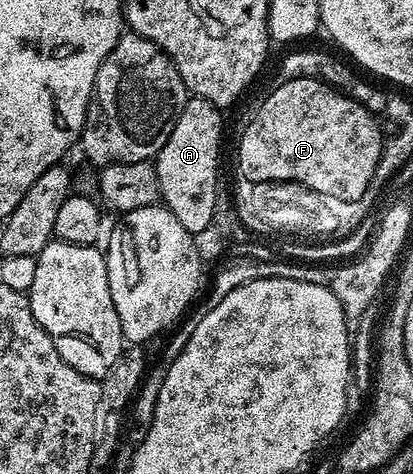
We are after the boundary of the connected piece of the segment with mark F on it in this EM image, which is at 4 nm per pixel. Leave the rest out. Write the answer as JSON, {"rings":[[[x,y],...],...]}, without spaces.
{"rings":[[[315,77],[281,81],[278,86],[258,107],[253,122],[246,127],[241,137],[241,146],[237,149],[237,165],[242,175],[249,183],[297,182],[328,199],[360,202],[361,196],[369,192],[369,184],[381,158],[383,129],[378,118],[346,93]]]}

